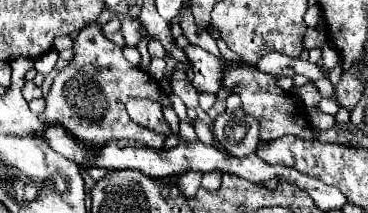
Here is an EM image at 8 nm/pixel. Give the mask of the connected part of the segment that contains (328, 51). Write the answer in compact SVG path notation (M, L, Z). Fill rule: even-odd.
M325 43L323 47L321 47L321 59L323 59L323 63L325 63L325 67L327 69L333 69L335 67L335 63L339 61L339 53L329 45L329 43Z

